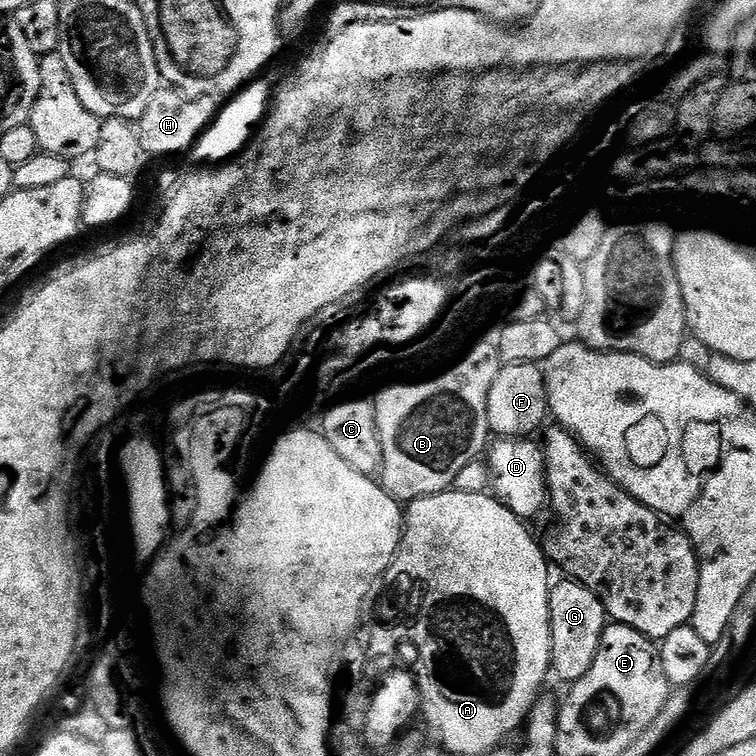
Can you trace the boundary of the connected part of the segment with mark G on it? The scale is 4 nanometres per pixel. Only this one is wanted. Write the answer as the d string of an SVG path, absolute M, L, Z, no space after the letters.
M560 578L548 590L550 610L550 669L553 677L575 682L590 670L606 627L606 613L602 602L589 588L571 578Z

